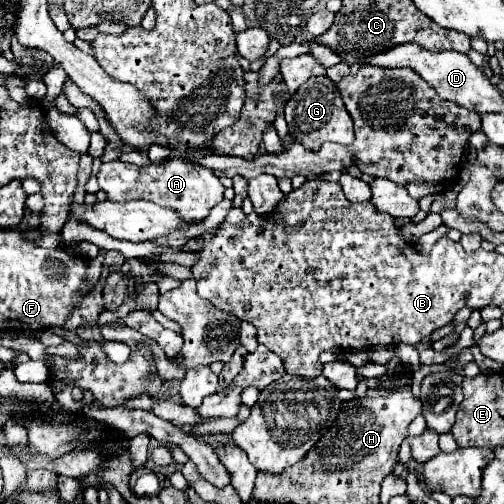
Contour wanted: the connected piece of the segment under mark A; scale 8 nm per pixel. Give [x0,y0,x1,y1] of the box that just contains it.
[98,158,224,222]

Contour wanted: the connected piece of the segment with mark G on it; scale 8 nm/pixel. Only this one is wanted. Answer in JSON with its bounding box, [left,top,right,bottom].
[284,76,354,150]

